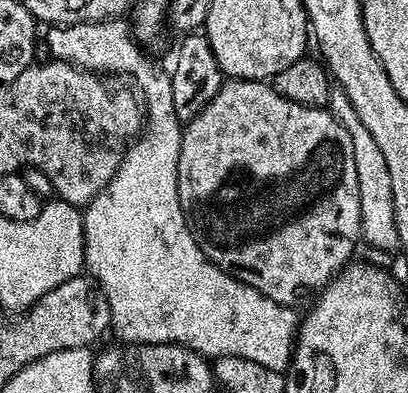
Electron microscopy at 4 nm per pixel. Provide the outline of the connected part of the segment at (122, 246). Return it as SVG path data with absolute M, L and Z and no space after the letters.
M114 19L111 21L96 21L95 23L75 23L74 25L62 25L53 27L48 30L49 34L44 34L43 45L49 48L48 56L59 61L73 61L85 63L85 60L97 61L96 68L101 69L130 69L133 72L133 81L137 85L145 88L145 97L143 96L143 128L139 136L125 150L121 165L115 171L115 175L109 181L107 187L103 187L103 191L99 191L99 195L95 195L95 199L84 206L85 227L83 225L82 210L73 204L67 203L65 200L55 197L51 201L57 205L57 221L65 221L65 237L57 237L57 245L65 245L65 253L57 253L57 261L65 261L65 277L57 277L58 285L65 283L67 279L80 276L84 270L83 261L87 268L88 276L97 282L101 294L107 299L109 310L113 316L111 322L112 332L118 333L125 341L133 341L132 343L156 343L159 345L186 345L189 349L194 349L206 359L222 357L223 355L239 355L240 357L250 356L253 341L261 341L261 353L259 360L265 365L276 366L277 360L281 357L281 341L296 342L297 331L299 328L298 310L291 305L280 305L275 303L275 299L267 299L267 295L263 295L259 291L255 291L255 287L244 285L243 282L237 281L230 273L225 273L221 269L215 268L213 264L205 257L204 251L199 247L199 243L194 239L193 233L189 230L189 220L186 219L184 211L179 203L179 187L177 186L177 172L179 171L179 151L181 150L181 130L183 122L175 115L175 103L171 100L171 91L173 90L172 76L157 61L152 61L148 57L146 50L142 48L136 37L133 36L130 26L124 25L124 20Z

